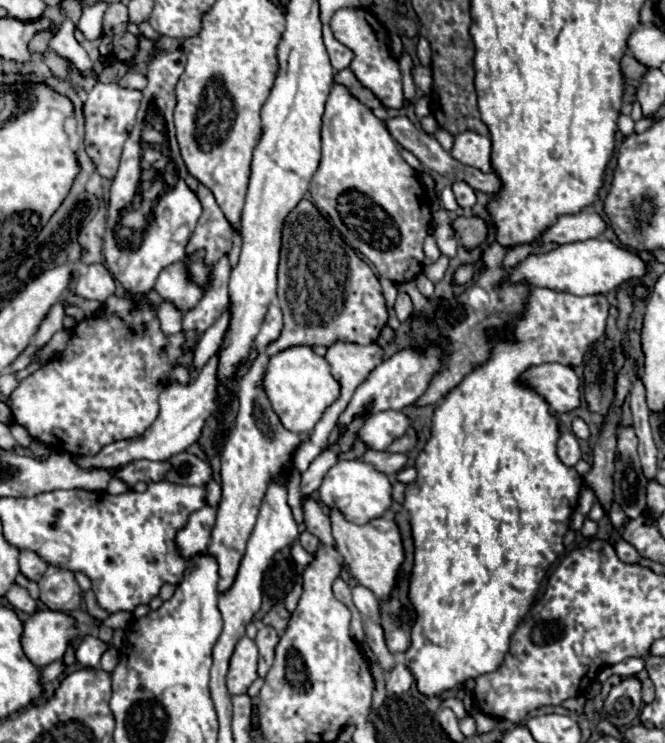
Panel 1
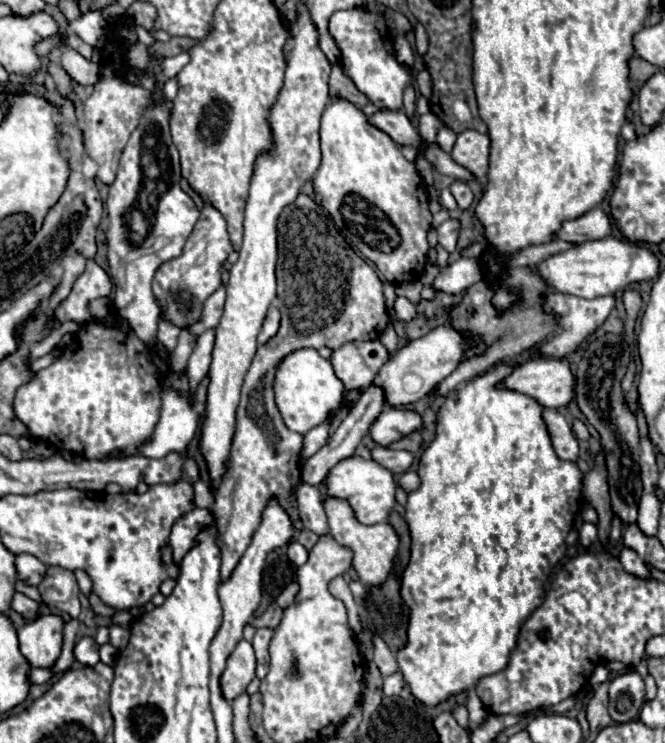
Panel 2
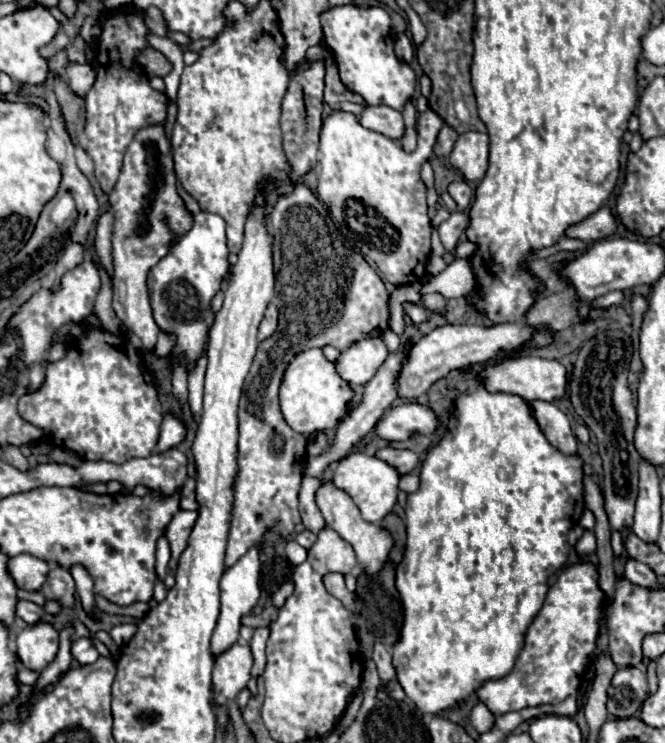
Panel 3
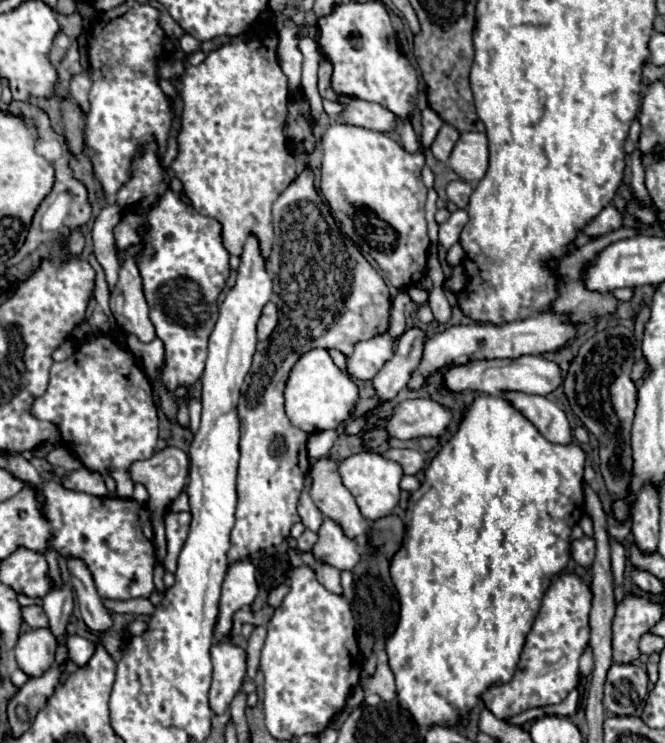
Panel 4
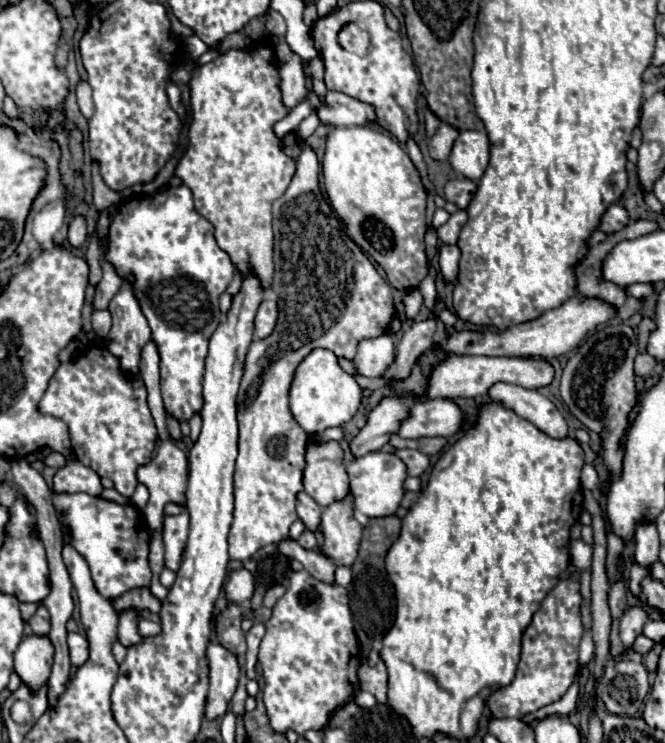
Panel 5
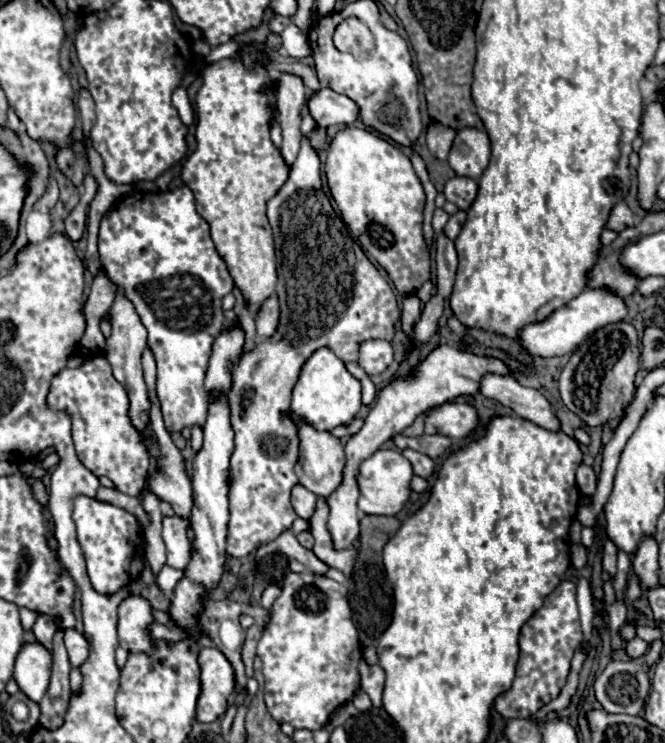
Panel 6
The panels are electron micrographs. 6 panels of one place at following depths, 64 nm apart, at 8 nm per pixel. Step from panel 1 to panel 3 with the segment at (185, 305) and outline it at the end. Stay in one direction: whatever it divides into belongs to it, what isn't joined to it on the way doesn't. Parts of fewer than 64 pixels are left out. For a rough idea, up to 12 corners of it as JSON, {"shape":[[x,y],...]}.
{"shape":[[218,214],[148,276],[154,320],[176,334],[172,356],[200,356],[210,300],[230,268]]}

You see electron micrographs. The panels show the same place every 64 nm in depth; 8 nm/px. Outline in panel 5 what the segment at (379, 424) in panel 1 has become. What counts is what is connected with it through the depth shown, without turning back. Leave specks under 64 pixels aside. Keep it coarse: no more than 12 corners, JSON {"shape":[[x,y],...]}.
{"shape":[[444,398],[414,402],[400,438],[450,438],[462,410]]}

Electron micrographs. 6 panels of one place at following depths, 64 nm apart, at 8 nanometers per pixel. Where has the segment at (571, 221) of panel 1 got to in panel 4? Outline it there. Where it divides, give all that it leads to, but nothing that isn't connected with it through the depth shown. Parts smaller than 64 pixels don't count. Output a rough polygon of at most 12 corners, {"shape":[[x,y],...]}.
{"shape":[[606,206],[582,230],[586,236],[602,236],[622,226],[614,206]]}

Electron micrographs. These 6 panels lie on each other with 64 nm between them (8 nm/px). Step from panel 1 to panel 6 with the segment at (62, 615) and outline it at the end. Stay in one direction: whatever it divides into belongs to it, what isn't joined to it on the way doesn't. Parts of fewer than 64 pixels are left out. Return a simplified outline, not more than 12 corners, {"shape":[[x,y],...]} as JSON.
{"shape":[[26,642],[16,656],[14,680],[28,698],[42,700],[52,652]]}

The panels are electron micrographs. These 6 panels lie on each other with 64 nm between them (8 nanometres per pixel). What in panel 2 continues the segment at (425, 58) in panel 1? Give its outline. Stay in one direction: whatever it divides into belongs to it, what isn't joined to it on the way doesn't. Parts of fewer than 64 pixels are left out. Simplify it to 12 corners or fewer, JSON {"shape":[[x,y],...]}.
{"shape":[[420,24],[414,28],[416,50],[428,52],[428,36]]}

